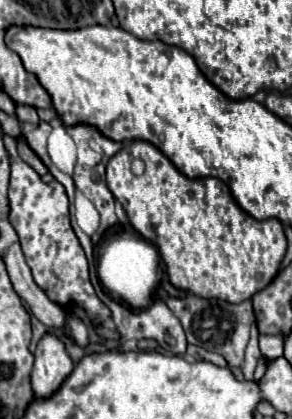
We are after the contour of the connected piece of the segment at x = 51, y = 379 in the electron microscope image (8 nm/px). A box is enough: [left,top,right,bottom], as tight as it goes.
[31,333,73,397]

